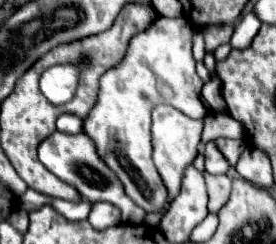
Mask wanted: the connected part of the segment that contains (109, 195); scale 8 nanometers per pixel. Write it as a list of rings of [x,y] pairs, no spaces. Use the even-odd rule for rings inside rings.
[[[54,131],[50,137],[46,137],[40,145],[38,145],[38,159],[42,161],[42,165],[52,171],[56,177],[60,177],[62,181],[74,185],[78,189],[78,193],[82,195],[82,199],[88,199],[90,203],[94,201],[108,201],[112,205],[116,205],[122,211],[122,223],[132,223],[132,225],[140,225],[144,223],[144,209],[138,207],[124,191],[122,181],[118,179],[118,175],[102,161],[102,157],[98,155],[96,143],[86,135],[86,133],[78,133],[78,135],[68,135],[68,133],[60,133]]]

